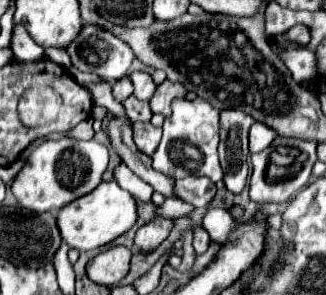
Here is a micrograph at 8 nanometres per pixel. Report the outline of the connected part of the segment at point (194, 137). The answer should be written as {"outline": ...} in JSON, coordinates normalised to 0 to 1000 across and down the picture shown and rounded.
{"outline":[[[540,332],[528,346],[528,386],[503,407],[503,454],[479,515],[466,522],[466,542],[479,576],[534,603],[583,597],[540,583],[589,583],[601,597],[638,597],[644,610],[675,617],[687,603],[687,583],[669,542],[669,373],[620,332]]]}

